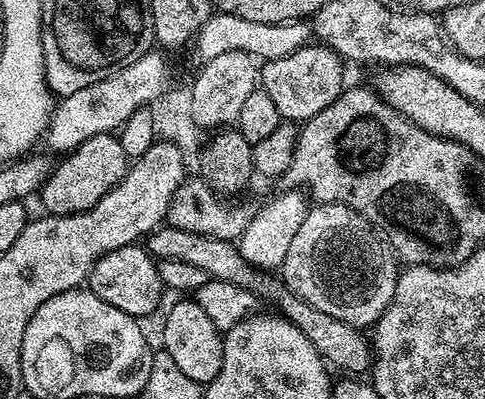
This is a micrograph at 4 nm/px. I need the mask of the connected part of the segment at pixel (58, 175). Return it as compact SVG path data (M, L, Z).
M104 133L84 141L78 149L64 154L54 164L52 173L39 190L41 205L46 214L62 217L72 213L86 213L103 195L107 195L125 178L131 161L121 146L120 136Z

